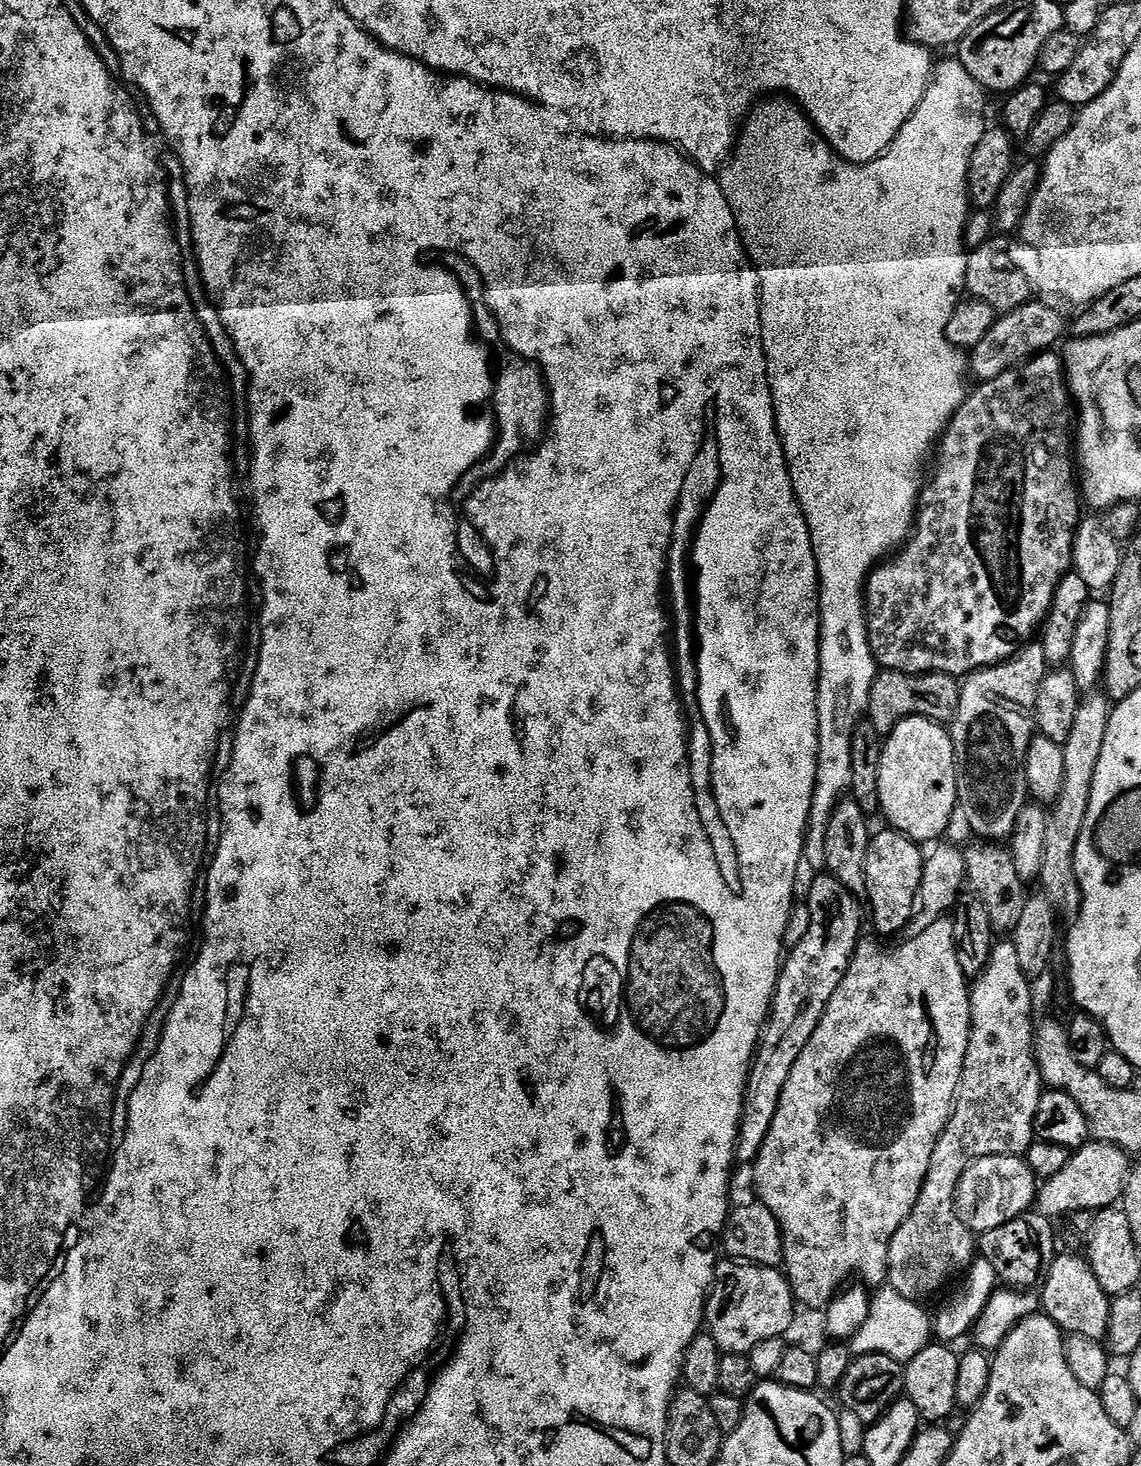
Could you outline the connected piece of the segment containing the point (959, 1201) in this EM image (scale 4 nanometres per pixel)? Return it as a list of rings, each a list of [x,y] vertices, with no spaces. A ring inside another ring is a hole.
[[[1013,1154],[1010,1156],[987,1156],[968,1167],[962,1174],[962,1178],[956,1187],[956,1217],[972,1229],[973,1233],[989,1232],[997,1226],[1006,1226],[1014,1218],[1023,1216],[1035,1205],[1038,1191],[1038,1179],[1032,1165],[1023,1155]]]

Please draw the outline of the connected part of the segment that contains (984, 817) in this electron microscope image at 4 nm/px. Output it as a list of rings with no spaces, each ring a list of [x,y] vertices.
[[[1029,642],[1010,660],[995,664],[993,668],[979,668],[963,677],[960,684],[960,701],[956,715],[950,721],[950,735],[956,759],[956,798],[959,811],[970,831],[984,842],[1004,842],[1011,837],[1022,810],[1029,803],[1026,782],[1026,754],[1037,731],[1033,713],[1036,695],[1044,677],[1050,671],[1048,654],[1043,643]]]

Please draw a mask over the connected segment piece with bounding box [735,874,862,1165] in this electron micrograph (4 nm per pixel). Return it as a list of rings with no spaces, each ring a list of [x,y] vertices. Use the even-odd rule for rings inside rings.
[[[830,874],[820,875],[824,876],[813,882],[806,901],[810,926],[803,929],[801,936],[804,937],[783,961],[776,992],[772,996],[770,1015],[748,1070],[744,1113],[740,1116],[740,1136],[736,1140],[737,1165],[751,1165],[760,1152],[762,1142],[766,1142],[766,1134],[770,1130],[770,1122],[774,1122],[786,1078],[790,1078],[790,1070],[794,1070],[794,1062],[798,1062],[798,1054],[806,1050],[806,1042],[810,1042],[830,998],[834,998],[834,990],[838,990],[862,936],[860,904],[856,901],[859,899]]]

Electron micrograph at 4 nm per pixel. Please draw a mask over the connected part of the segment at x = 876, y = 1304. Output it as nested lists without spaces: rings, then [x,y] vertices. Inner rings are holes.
[[[890,1286],[881,1287],[877,1292],[880,1293],[877,1296],[875,1293],[871,1297],[870,1314],[866,1318],[862,1330],[858,1330],[858,1334],[853,1336],[850,1341],[853,1353],[856,1356],[864,1356],[868,1352],[877,1352],[901,1362],[912,1360],[914,1354],[918,1354],[933,1339],[933,1317],[927,1316],[919,1308],[921,1305],[917,1301],[898,1294],[898,1290],[894,1290]]]

